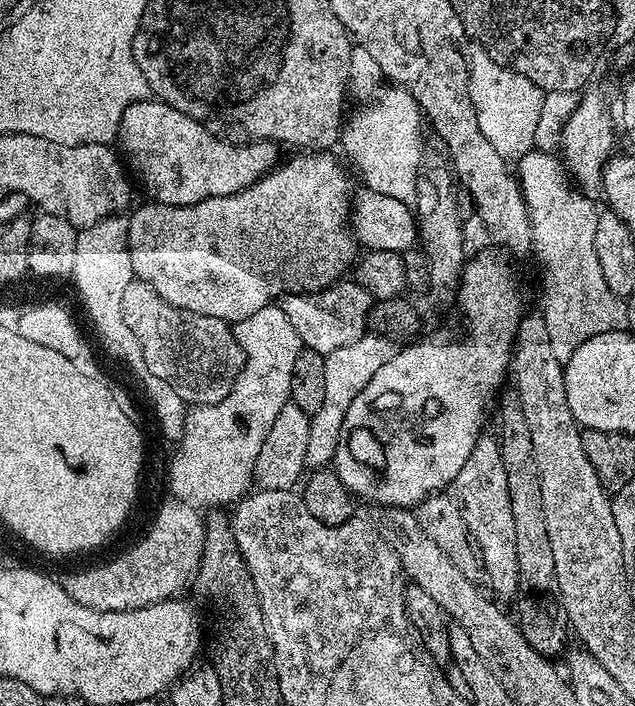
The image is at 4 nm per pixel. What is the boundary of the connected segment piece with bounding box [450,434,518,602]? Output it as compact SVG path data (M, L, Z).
M481 435L477 440L474 450L470 450L466 464L462 470L458 470L450 488L456 503L460 505L460 514L466 522L468 534L476 546L482 577L493 592L491 595L500 602L511 601L518 588L514 514L510 514L510 490L506 490L506 466L502 466L500 448L491 435Z

